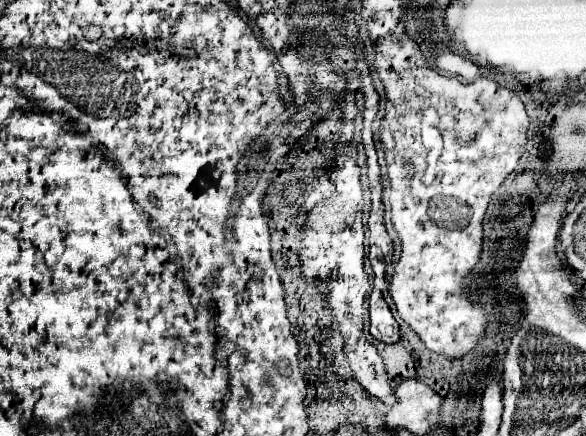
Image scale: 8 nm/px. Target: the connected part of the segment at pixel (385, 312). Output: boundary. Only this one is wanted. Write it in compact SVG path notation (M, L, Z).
M376 288L373 289L369 296L369 318L372 337L387 344L398 343L398 339L400 339L399 324L390 313L382 291Z

